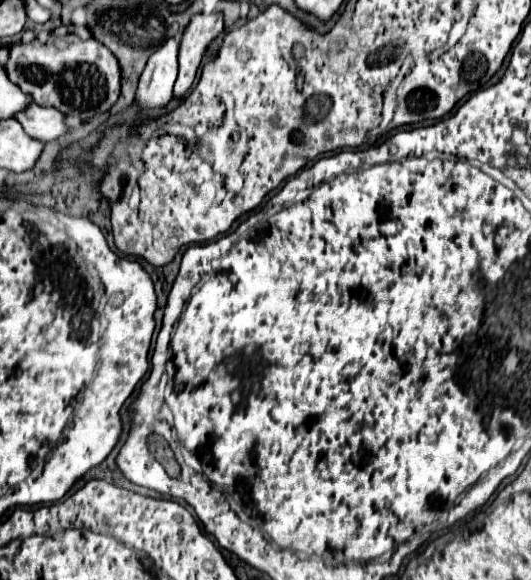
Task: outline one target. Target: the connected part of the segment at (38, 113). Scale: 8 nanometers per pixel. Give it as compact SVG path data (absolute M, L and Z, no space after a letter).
M30 104L30 110L18 114L16 120L24 126L26 134L30 134L40 142L52 142L70 132L66 124L66 116L60 110L42 108L38 104Z

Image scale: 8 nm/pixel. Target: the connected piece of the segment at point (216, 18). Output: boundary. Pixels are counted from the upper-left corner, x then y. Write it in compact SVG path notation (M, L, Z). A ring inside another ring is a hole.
M196 14L190 20L190 26L184 32L184 38L180 42L180 52L178 52L178 80L174 86L174 98L182 98L202 64L202 58L208 50L208 46L218 38L218 34L224 30L222 24L222 14Z

